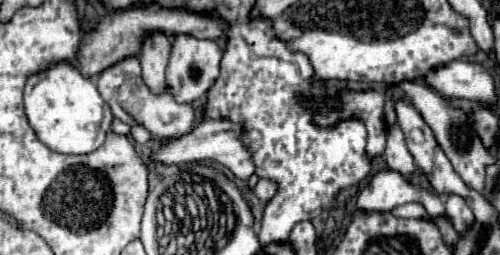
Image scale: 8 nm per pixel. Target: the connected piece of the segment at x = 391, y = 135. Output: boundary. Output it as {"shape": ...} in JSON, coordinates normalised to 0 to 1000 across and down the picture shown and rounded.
{"shape":[[[786,486],[774,518],[774,580],[770,580],[770,635],[778,659],[818,690],[834,667],[826,612],[818,604],[814,573],[810,573],[810,541],[806,518],[794,486]]]}

